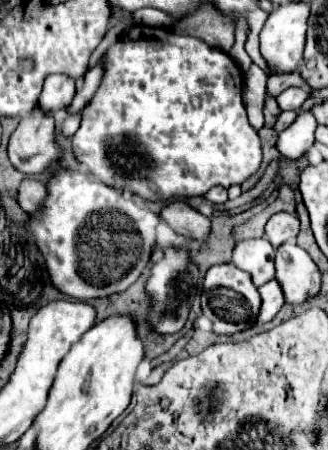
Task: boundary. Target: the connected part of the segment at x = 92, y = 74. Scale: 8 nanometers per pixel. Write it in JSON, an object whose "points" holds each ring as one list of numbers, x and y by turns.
{"points":[[103,57,99,59,99,63,85,75,85,81,83,81,83,89,77,91,77,97,73,99,71,107,67,107,69,113,75,113,79,109,85,107,85,103,95,95,95,89,99,87,101,79,103,79,103,73,105,73,105,65,103,65]]}

